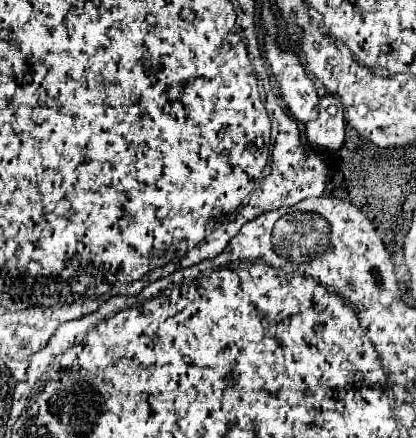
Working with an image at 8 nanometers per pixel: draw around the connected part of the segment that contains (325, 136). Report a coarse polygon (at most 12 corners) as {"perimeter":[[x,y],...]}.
{"perimeter":[[326,95],[306,123],[312,147],[334,153],[344,143],[342,103]]}

